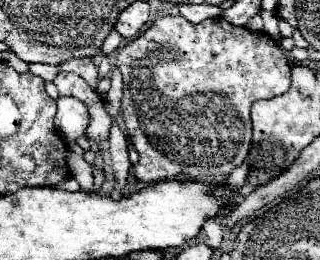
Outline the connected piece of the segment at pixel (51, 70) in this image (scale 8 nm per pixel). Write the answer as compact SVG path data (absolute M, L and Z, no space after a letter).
M30 64L30 72L40 76L42 80L54 80L54 76L60 70L58 70L58 66L50 66L50 64Z

